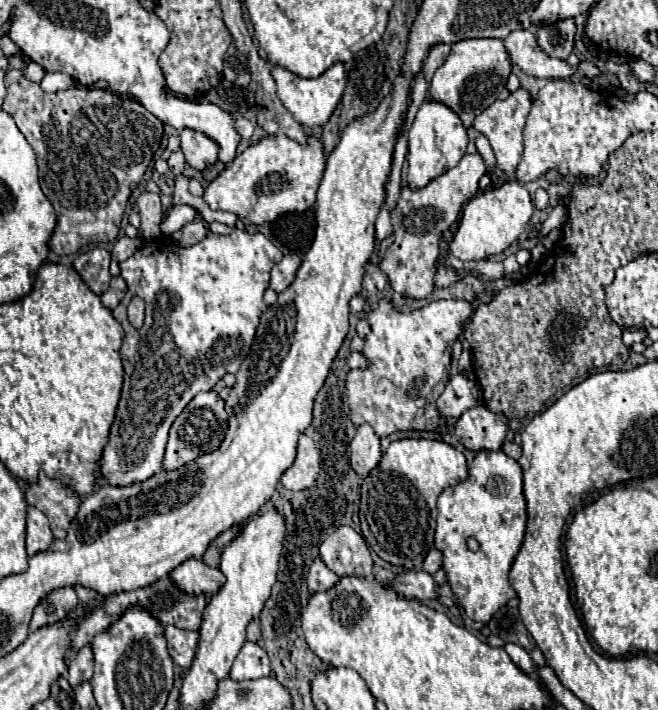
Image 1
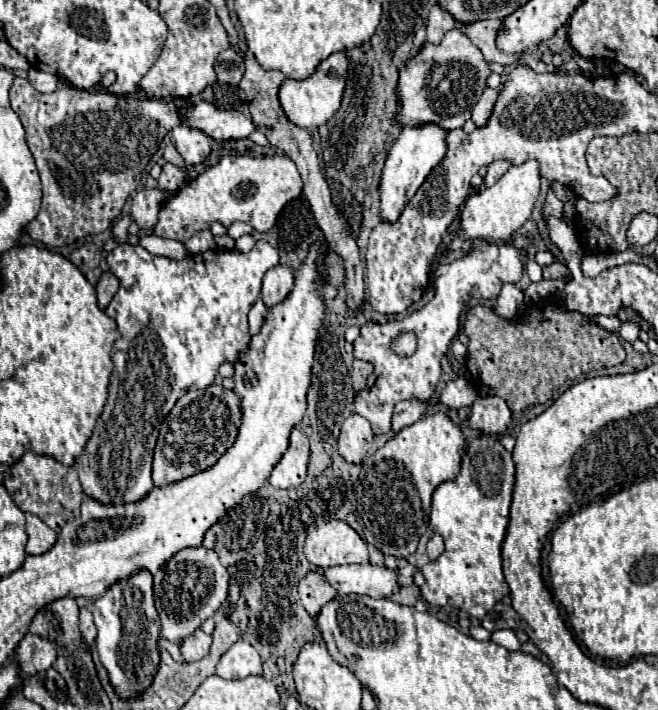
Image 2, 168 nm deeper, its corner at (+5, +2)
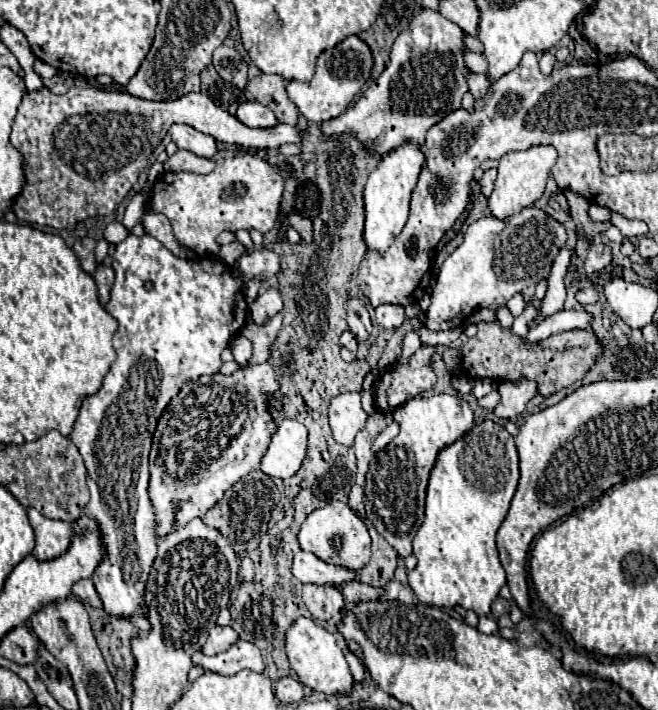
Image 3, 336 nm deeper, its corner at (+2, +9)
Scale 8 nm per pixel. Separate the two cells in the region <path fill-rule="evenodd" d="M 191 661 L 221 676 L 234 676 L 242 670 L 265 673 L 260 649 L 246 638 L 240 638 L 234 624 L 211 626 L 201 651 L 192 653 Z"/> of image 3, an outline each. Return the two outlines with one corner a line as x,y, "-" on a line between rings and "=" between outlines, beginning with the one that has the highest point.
234,624
228,626
213,625
209,629
208,637
202,645
202,654
212,656
230,649
239,640
239,634
=
239,638
230,649
212,656
195,651
191,655
191,661
193,665
201,665
201,668
221,676
234,676
242,670
265,673
265,663
260,649
246,638

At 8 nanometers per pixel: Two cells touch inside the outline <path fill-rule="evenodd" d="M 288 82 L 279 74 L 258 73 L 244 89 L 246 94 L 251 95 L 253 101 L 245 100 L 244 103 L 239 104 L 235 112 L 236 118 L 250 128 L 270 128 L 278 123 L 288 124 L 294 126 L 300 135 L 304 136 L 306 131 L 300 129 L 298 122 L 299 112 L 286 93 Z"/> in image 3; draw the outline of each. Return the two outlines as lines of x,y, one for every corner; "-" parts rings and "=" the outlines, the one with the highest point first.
258,73
247,83
244,92
251,95
253,101
270,108
278,123
294,126
304,136
306,131
300,129
298,122
299,112
286,93
288,82
279,74
=
245,100
239,104
235,115
242,124
250,128
270,128
278,125
272,110
255,101

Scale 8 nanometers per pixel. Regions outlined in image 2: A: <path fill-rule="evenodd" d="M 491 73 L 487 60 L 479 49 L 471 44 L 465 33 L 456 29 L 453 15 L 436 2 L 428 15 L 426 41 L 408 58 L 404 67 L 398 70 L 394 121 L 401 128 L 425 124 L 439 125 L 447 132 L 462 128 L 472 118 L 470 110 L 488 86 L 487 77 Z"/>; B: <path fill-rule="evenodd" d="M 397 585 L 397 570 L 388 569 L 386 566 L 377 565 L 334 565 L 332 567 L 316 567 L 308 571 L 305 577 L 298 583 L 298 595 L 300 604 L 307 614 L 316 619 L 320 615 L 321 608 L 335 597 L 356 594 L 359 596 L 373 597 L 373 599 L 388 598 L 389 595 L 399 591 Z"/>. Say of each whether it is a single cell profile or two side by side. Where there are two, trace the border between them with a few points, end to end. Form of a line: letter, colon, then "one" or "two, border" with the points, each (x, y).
A: two, border (455, 28), (449, 29), (437, 43), (426, 40)
B: two, border (315, 569), (335, 589), (338, 595)

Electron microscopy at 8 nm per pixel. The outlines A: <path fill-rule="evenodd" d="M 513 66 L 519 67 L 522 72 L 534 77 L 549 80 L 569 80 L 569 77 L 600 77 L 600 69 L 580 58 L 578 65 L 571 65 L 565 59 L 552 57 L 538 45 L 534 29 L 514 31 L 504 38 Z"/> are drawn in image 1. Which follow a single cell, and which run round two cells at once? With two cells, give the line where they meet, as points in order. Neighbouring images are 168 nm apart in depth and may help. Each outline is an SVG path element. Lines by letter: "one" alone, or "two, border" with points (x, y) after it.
A: one

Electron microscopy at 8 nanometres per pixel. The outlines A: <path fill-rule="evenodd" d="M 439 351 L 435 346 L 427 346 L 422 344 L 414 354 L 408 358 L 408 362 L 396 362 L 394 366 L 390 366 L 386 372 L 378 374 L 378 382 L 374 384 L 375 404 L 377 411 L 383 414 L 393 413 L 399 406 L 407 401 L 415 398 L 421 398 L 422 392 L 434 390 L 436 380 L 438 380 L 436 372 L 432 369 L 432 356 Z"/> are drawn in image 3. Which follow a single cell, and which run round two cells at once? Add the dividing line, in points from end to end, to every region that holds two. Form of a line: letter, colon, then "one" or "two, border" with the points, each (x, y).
A: one

